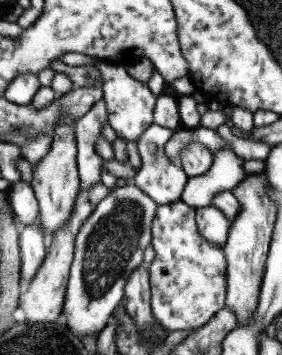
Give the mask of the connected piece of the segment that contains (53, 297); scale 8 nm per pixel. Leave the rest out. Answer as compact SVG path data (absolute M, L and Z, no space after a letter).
M101 182L90 184L88 188L78 188L74 208L66 220L66 224L52 235L50 250L45 254L42 264L38 266L34 277L23 284L21 293L17 302L18 308L22 310L25 316L24 323L52 323L58 322L63 307L63 298L65 294L66 283L68 279L69 267L73 258L74 235L78 233L82 221L86 219L94 209L94 206L106 197L109 188L106 188Z

